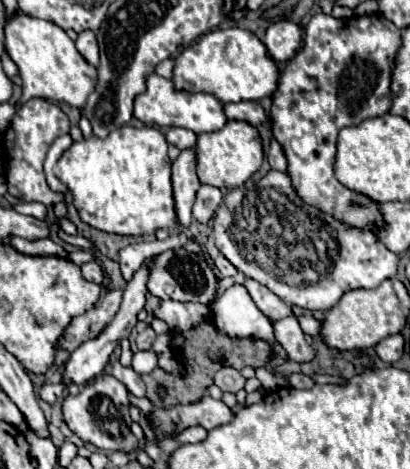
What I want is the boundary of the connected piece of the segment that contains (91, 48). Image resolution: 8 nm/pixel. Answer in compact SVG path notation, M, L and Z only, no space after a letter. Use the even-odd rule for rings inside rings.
M83 30L83 32L79 32L75 44L77 44L77 50L81 52L81 56L83 56L89 64L99 66L99 48L97 48L95 34L93 34L91 30Z

